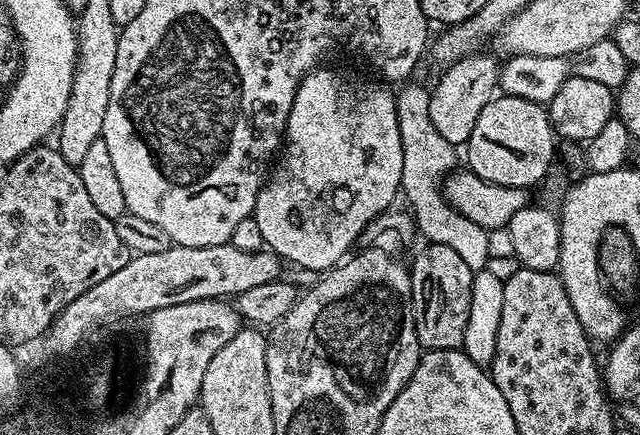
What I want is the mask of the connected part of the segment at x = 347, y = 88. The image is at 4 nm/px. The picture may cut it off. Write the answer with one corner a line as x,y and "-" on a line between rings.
325,65
317,66
305,77
294,95
294,105
290,105
288,123
284,126
282,150
261,187
256,198
254,217
258,221
258,229
264,238
264,245
273,255
280,256
285,264
293,263
304,271
327,273
337,266
353,250
352,246
361,242
364,231
377,216
383,215
393,205
396,195
401,194
402,181
402,137
398,133
398,113
396,112
396,96
391,86
380,83
363,83
360,79
347,79
336,71
331,71

